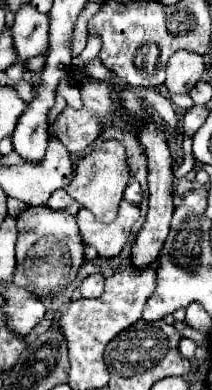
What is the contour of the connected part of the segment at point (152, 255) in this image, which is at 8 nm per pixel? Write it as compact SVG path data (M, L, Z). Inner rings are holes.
M145 124L139 130L139 140L145 146L145 154L147 154L147 164L149 164L149 212L147 212L147 220L143 224L143 228L137 234L137 240L133 244L131 250L131 262L135 266L147 266L153 264L163 248L163 242L167 240L169 234L169 222L173 216L173 170L171 170L171 154L165 142L165 136L161 132L161 128L157 128L155 124Z

